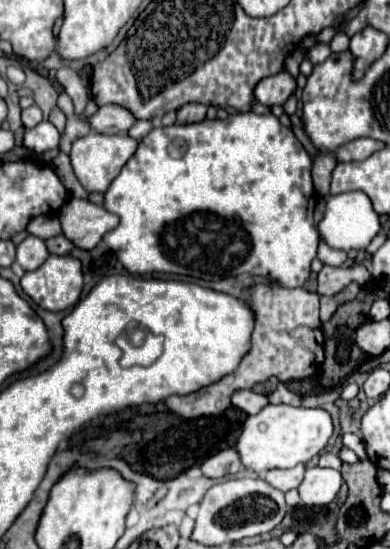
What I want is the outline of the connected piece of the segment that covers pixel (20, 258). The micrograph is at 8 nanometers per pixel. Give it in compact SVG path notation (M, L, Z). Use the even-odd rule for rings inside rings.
M26 236L18 246L16 246L16 262L24 268L24 270L36 270L38 266L44 264L44 260L48 258L48 250L42 238L36 236Z

